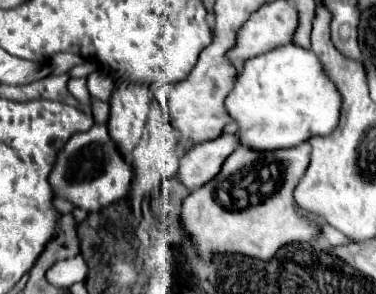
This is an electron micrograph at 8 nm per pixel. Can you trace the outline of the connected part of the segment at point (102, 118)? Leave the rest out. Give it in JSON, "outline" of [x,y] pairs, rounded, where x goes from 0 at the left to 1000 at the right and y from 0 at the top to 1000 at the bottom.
{"outline":[[[239,330],[239,344],[245,344],[245,378],[250,378],[255,418],[282,418],[282,405],[287,405],[287,350],[277,350],[266,337],[250,337],[250,330]]]}

